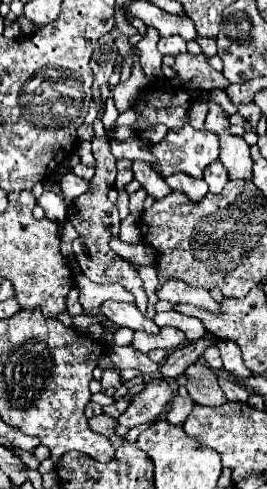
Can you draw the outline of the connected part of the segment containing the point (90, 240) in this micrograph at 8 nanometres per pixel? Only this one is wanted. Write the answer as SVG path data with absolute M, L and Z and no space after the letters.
M107 135L93 137L91 145L93 145L93 155L97 159L97 167L95 167L95 177L91 179L91 191L81 195L67 209L67 219L73 223L73 227L79 233L79 237L73 241L73 251L75 251L75 257L81 265L81 271L85 273L85 277L89 277L93 283L119 283L119 285L123 285L127 291L133 293L137 309L141 313L145 313L147 311L147 295L143 289L143 281L139 279L137 271L127 261L123 261L115 251L111 251L111 247L109 247L111 237L119 235L119 223L121 223L115 203L111 203L107 199L107 193L111 191L111 187L115 183L115 157L111 153L109 141L111 139Z

